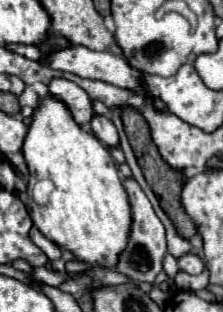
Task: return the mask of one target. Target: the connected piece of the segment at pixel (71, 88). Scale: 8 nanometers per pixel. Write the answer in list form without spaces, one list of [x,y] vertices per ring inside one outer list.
[[[52,79],[48,83],[48,93],[68,107],[68,111],[72,113],[72,117],[78,125],[84,125],[92,119],[92,115],[94,115],[92,101],[86,95],[86,91],[82,87],[78,87],[76,83],[72,83],[68,79]]]

